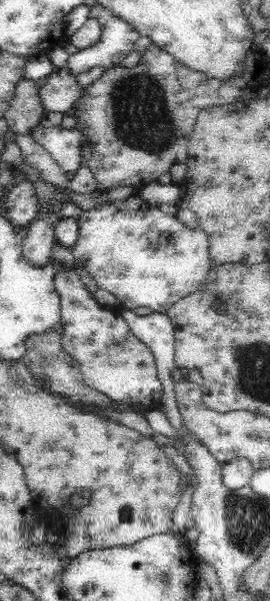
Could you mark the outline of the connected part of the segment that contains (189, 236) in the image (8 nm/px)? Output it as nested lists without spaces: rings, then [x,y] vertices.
[[[138,195],[122,199],[122,204],[84,211],[79,225],[79,237],[71,247],[74,264],[86,270],[98,288],[114,295],[126,310],[148,306],[164,314],[181,298],[200,289],[212,267],[209,236],[204,230],[188,228],[173,214],[162,212]]]

